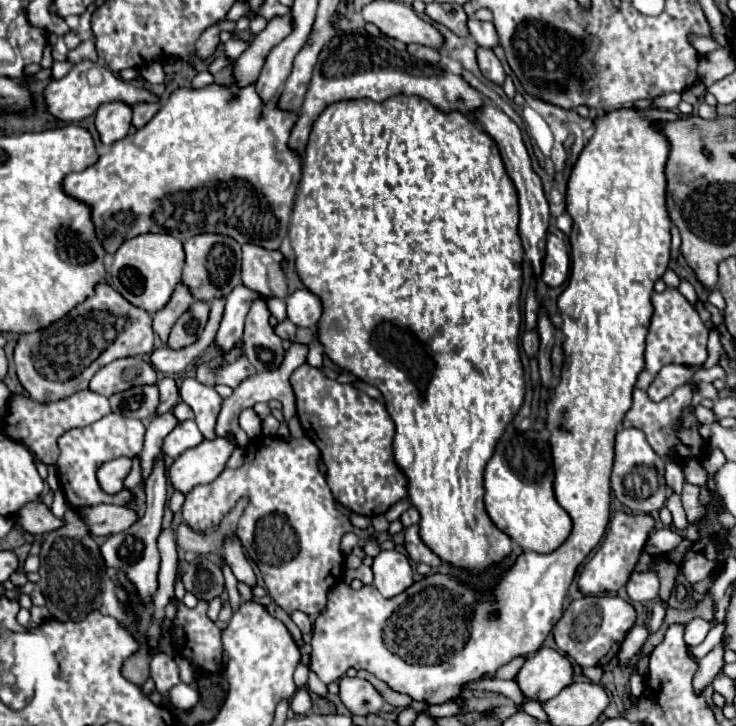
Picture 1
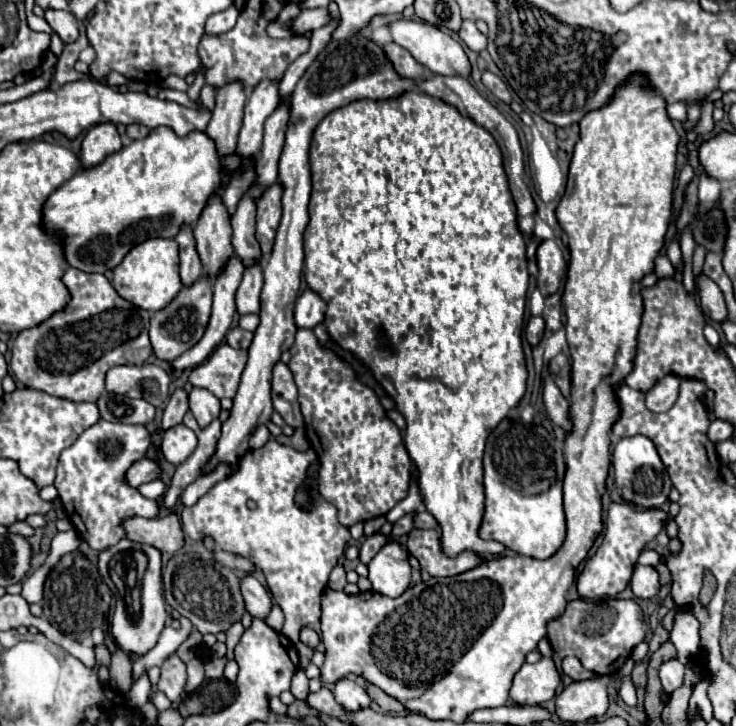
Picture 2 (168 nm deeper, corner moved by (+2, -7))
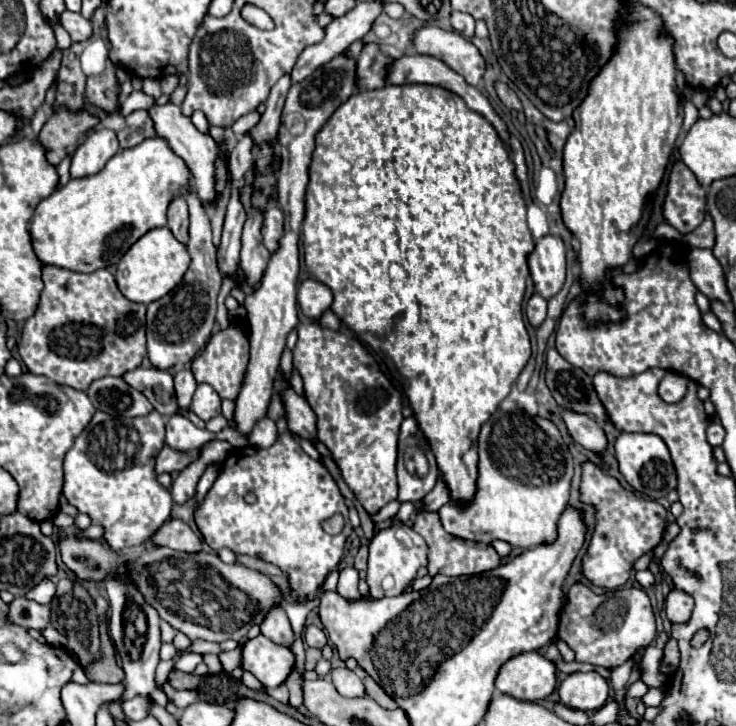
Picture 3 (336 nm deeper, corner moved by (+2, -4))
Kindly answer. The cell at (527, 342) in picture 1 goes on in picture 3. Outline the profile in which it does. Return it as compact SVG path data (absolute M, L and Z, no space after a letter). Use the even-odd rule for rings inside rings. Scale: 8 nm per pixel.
M532 294L532 298L528 300L526 316L528 316L528 322L534 328L538 328L544 322L544 318L546 318L546 300L540 294Z

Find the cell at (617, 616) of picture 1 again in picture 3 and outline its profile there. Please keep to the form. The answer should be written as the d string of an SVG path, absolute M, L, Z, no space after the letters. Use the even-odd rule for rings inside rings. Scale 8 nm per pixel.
M576 582L568 590L568 604L560 612L558 638L576 654L576 662L618 668L630 660L638 648L646 648L656 638L656 618L652 602L642 588L618 588L594 594L586 584Z

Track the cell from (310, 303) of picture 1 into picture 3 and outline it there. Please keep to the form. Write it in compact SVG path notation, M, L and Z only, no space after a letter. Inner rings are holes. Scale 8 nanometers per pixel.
M308 278L298 288L298 304L304 316L318 320L332 306L332 292L326 284Z

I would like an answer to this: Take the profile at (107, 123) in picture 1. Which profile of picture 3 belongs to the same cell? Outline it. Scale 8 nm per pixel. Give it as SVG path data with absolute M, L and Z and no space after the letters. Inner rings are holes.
M98 128L92 134L88 134L86 142L78 146L78 150L72 154L70 164L70 176L72 178L84 178L100 172L104 164L120 150L116 134L108 128Z

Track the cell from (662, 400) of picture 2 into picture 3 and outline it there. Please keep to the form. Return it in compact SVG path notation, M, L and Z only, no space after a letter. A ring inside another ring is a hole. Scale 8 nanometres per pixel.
M666 372L664 380L660 382L660 398L664 402L678 402L682 400L684 392L688 390L688 378L678 372Z

